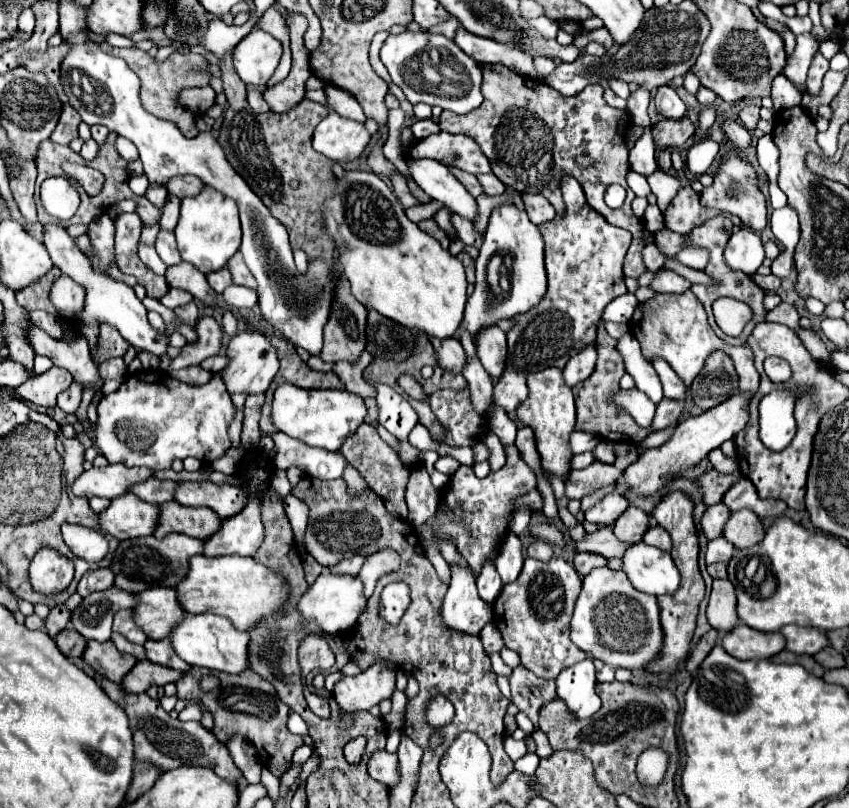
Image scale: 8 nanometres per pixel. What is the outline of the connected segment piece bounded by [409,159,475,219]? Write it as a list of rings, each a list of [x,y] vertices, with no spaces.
[[[411,159],[409,173],[431,199],[441,201],[465,219],[475,219],[475,197],[463,189],[443,163],[433,159]]]

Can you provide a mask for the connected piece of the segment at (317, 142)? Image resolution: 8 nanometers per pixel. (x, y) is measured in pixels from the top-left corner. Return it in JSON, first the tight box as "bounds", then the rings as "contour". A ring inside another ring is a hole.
{"bounds":[313,111,371,163],"contour":[[[331,111],[313,133],[313,149],[331,161],[345,163],[355,161],[367,147],[371,135],[363,123],[345,119],[339,113]]]}

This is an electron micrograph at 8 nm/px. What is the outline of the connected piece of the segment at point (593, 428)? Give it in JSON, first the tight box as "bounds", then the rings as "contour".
{"bounds":[573,321,651,441],"contour":[[[605,321],[599,323],[597,329],[597,367],[593,371],[593,375],[575,385],[573,393],[575,393],[576,405],[576,424],[575,431],[585,431],[585,433],[593,433],[605,441],[641,441],[645,439],[651,429],[641,429],[629,413],[625,413],[621,407],[617,407],[611,397],[619,391],[619,379],[625,375],[625,367],[623,367],[623,357],[617,351],[617,339],[613,339],[607,331],[605,331]]]}

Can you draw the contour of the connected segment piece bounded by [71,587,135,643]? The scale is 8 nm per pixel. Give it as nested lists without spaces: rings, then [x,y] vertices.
[[[109,587],[101,593],[83,597],[81,605],[71,611],[73,629],[83,635],[87,641],[95,639],[105,643],[111,639],[111,621],[113,615],[121,609],[131,609],[135,605],[135,595]]]

